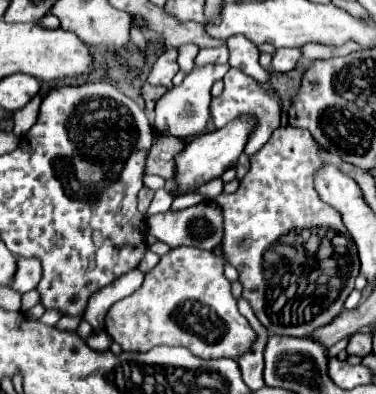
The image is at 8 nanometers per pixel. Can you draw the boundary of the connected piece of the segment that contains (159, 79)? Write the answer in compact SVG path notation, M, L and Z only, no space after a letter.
M166 48L160 54L160 58L154 62L154 66L152 66L146 82L148 84L160 84L160 86L170 88L172 86L172 78L178 72L176 58L178 58L178 50L176 48Z

